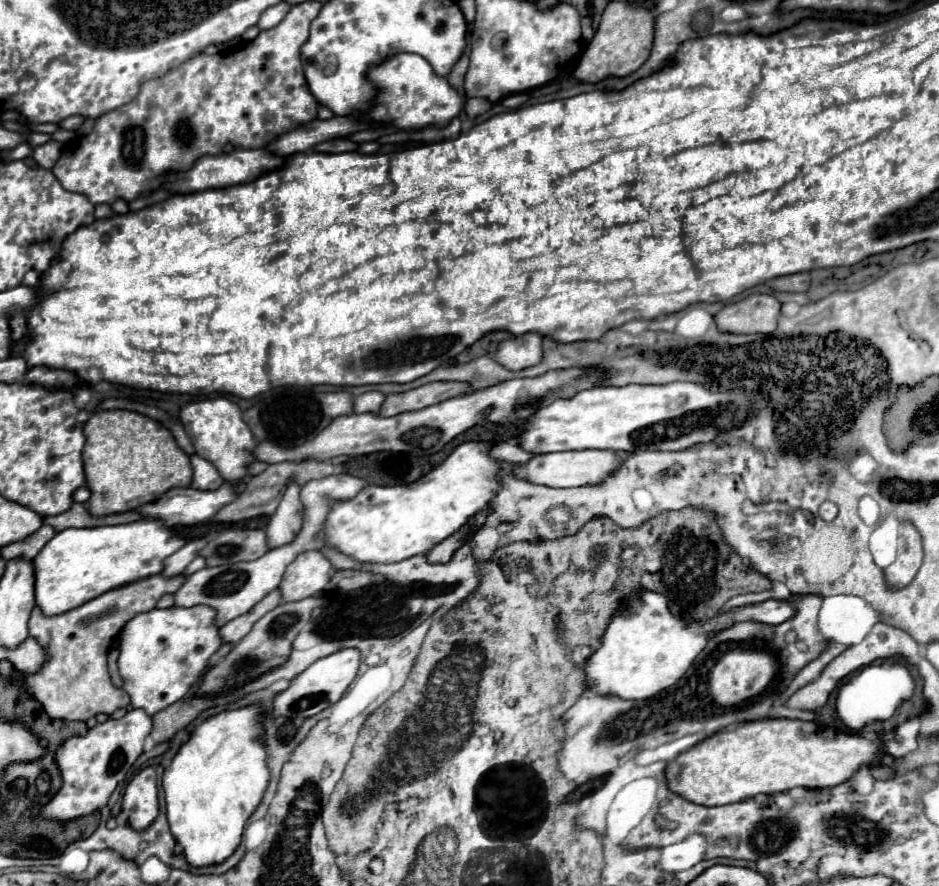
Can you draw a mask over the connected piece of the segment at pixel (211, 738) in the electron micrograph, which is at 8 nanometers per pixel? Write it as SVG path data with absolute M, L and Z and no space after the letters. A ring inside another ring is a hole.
M255 706L221 712L201 726L197 726L187 744L175 754L171 766L163 774L163 790L167 802L167 820L171 826L171 834L177 844L183 848L185 860L189 866L213 866L225 862L239 846L245 822L251 818L255 808L259 806L263 792L269 784L269 770L265 764L265 748L259 742L261 736L261 710Z

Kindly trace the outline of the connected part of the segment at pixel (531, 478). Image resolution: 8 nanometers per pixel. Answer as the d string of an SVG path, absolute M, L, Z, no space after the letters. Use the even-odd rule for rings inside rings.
M579 450L579 452L551 452L551 454L537 454L525 464L515 464L513 474L519 480L527 480L533 484L555 486L555 488L571 488L571 486L585 486L601 482L613 468L617 468L619 456L609 450Z

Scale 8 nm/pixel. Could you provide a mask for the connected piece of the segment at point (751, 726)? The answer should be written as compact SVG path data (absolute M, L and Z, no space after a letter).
M755 720L739 724L733 730L721 730L693 748L681 752L675 760L667 762L665 778L671 792L701 806L725 806L753 798L757 794L775 794L791 788L831 788L851 778L851 774L863 764L881 762L881 746L875 740L861 734L847 734L835 728L823 728L815 722L803 720Z

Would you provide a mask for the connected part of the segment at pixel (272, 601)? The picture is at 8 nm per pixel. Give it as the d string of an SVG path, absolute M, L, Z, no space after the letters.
M273 590L273 592L271 592L269 596L265 596L259 604L255 604L247 614L243 614L243 616L239 616L239 618L227 622L225 626L221 626L221 628L219 628L219 636L223 638L225 644L237 644L237 642L253 628L253 624L255 624L261 616L265 616L269 610L273 610L273 608L279 606L279 604L281 604L281 592L279 592L279 590Z

